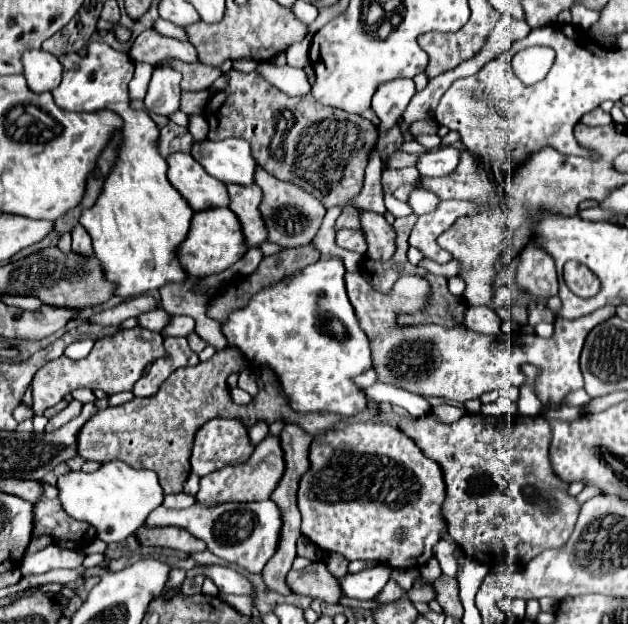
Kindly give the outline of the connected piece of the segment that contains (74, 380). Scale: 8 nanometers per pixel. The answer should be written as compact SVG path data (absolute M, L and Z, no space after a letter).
M133 327L133 329L125 329L119 331L113 337L101 337L95 341L91 353L85 359L73 361L69 357L59 357L55 361L45 363L31 381L31 389L33 389L33 413L35 415L43 415L43 411L47 407L57 405L65 395L69 395L75 389L101 389L107 395L121 393L121 391L131 391L135 381L143 375L143 369L159 359L165 357L165 349L163 349L163 337L159 333L151 333L145 327Z

